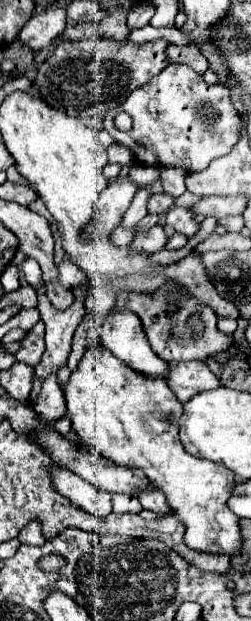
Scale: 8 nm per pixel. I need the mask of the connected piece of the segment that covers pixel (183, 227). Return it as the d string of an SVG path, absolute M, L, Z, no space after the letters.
M180 206L170 208L170 212L166 214L166 224L170 224L176 232L182 232L186 236L194 236L200 230L200 224L194 220L192 210Z

